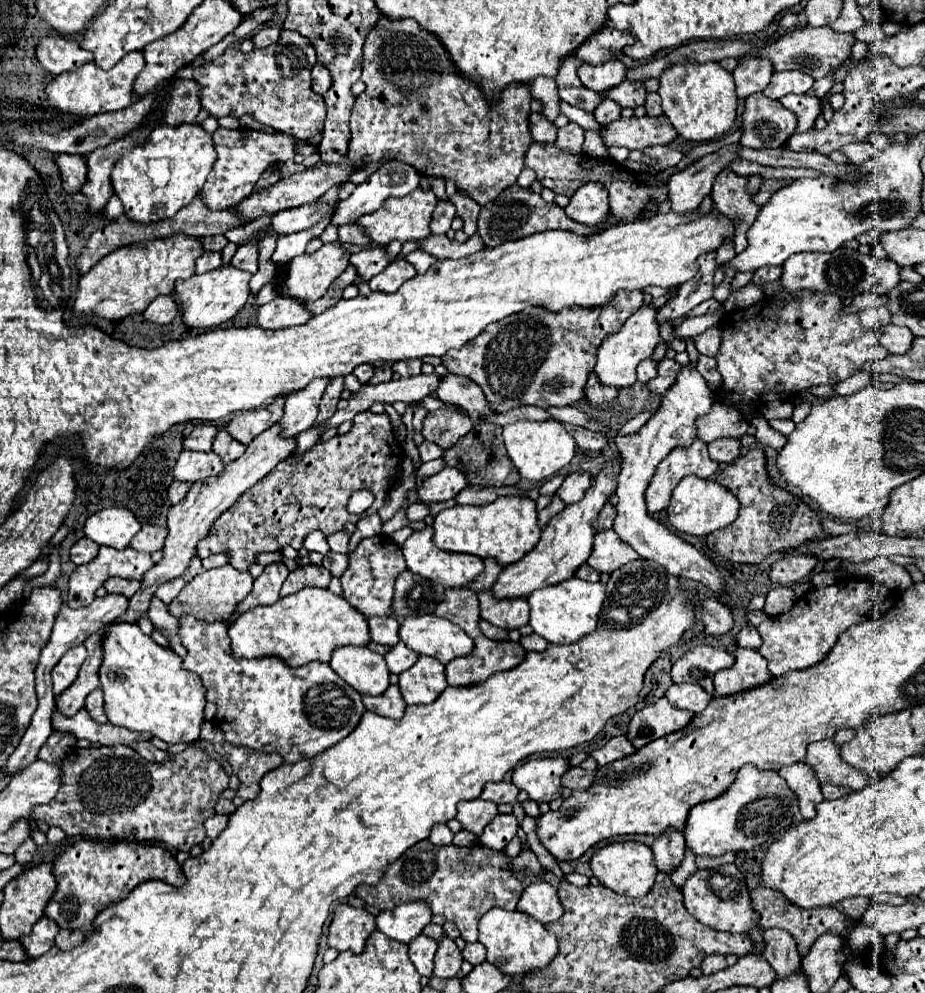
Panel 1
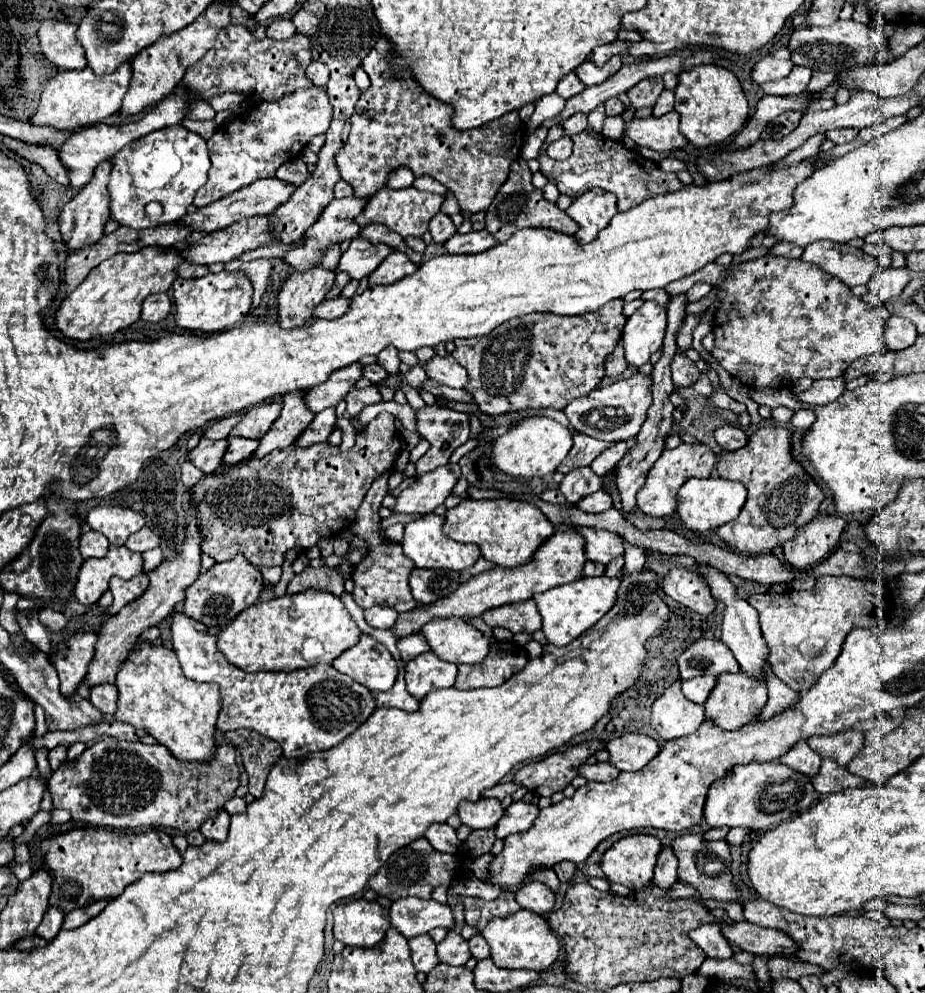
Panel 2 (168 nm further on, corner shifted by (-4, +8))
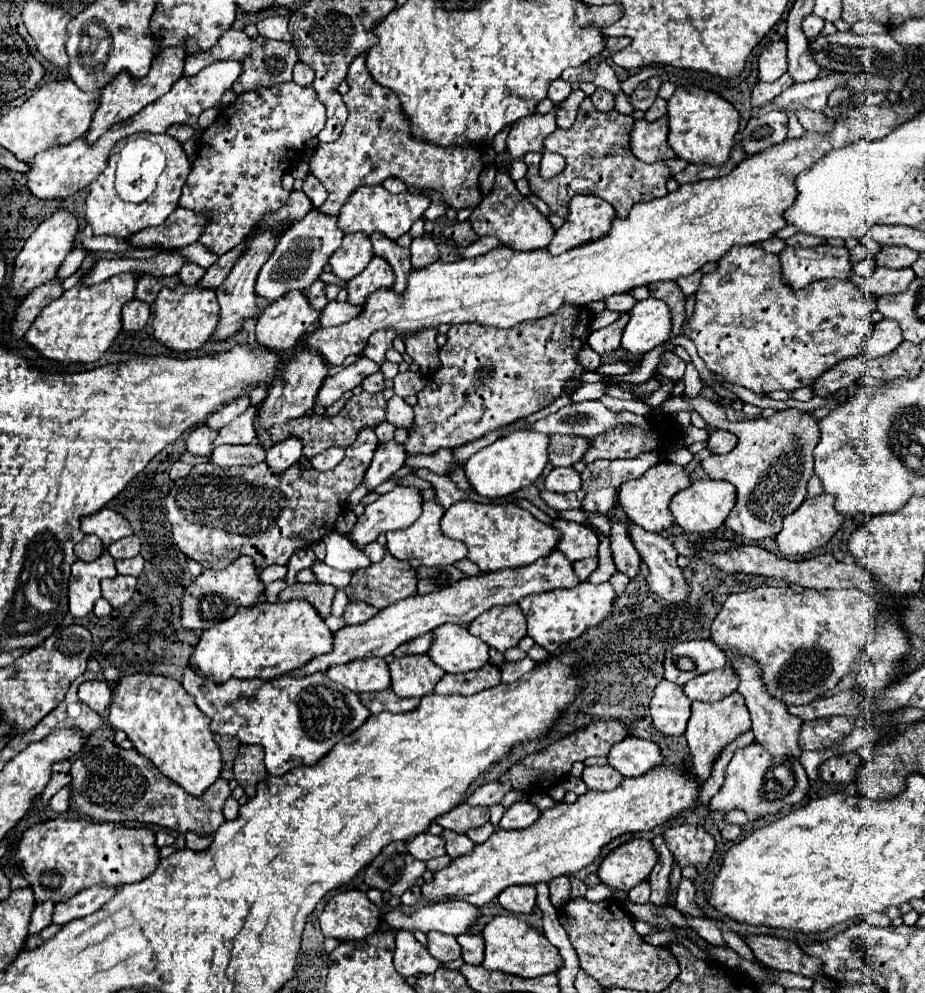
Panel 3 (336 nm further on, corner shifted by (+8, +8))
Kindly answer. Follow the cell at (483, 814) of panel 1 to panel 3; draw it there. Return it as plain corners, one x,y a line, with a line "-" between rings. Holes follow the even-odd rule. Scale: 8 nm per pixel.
460,803
446,815
440,815
436,823
454,833
466,833
468,829
482,827
484,823
488,823
488,819
490,819
488,807
472,807
468,803

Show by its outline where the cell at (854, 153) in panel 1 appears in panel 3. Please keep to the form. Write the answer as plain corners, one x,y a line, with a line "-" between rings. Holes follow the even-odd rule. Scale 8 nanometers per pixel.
802,109
800,113
796,113
800,125
808,131
818,131
818,133
828,133
834,127
834,121
828,119
824,113
812,113
808,109

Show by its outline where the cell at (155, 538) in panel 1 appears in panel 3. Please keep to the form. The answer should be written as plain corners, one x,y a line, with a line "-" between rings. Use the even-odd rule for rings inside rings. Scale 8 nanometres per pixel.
136,535
132,537
124,537
116,543
112,543
110,547
106,547
106,551
114,557
114,559
132,559
140,553
140,541

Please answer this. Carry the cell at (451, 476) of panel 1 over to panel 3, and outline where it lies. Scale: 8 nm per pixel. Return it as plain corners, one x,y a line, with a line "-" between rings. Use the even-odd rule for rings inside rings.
396,487
390,493
380,495
374,503
366,505
356,525
348,533
354,547
364,549
376,541
380,533
398,531
410,527
422,513
422,497
414,487

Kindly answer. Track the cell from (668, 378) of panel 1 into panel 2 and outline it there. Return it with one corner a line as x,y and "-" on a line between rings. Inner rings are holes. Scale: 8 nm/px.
676,353
670,365
670,371
672,371
672,381
676,387
690,387
700,375
700,369
696,367
696,363
690,361
684,353

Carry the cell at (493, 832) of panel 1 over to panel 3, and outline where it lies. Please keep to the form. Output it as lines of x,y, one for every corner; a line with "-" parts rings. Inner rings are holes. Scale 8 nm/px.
518,801
514,803
502,817
500,821
500,829
524,829
530,827
538,817
540,817
540,809
528,801

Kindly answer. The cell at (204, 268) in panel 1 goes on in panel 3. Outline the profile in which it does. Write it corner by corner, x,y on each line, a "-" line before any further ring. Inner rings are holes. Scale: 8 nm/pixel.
140,275
140,277
136,279
136,293
134,293
134,299
152,305
160,289
164,289
164,287
174,289
174,287
178,287
178,285
180,285
180,279
178,279
176,275
172,275
172,277

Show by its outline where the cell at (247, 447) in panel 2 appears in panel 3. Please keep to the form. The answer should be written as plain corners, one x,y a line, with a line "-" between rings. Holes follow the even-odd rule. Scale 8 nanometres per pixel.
220,445
212,451
212,463
220,467
232,465
256,465
266,461
264,449
260,445

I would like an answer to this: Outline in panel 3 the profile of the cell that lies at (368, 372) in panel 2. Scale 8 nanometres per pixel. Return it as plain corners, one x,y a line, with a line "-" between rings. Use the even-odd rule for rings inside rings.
374,373
362,381
362,389
368,393
380,393
384,391
384,377
382,373

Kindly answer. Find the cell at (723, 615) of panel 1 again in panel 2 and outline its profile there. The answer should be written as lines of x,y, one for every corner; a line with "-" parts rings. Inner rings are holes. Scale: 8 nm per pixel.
672,569
664,577
662,587
674,601
682,603
684,607
700,613
710,615
716,609
716,599
710,593
704,577
690,569

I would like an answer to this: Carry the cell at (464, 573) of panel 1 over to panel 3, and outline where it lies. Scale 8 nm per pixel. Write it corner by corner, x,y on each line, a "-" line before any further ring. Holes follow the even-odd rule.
434,499
434,501
424,501
422,503
422,515
414,521
414,525
398,531
386,533
388,539
388,551
400,559
400,561
410,561
414,567
424,567
424,565
452,565
458,559
466,557
466,545
462,541
448,539
440,531
440,519
444,515
444,507

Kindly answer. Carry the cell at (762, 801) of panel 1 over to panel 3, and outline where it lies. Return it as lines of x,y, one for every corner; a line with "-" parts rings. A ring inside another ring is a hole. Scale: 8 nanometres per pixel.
754,741
734,751
734,757
726,767
726,781
712,797
710,809
744,809
748,815
774,817
776,813
802,803
808,787
810,783
806,771
796,757
772,757
762,745
756,745

